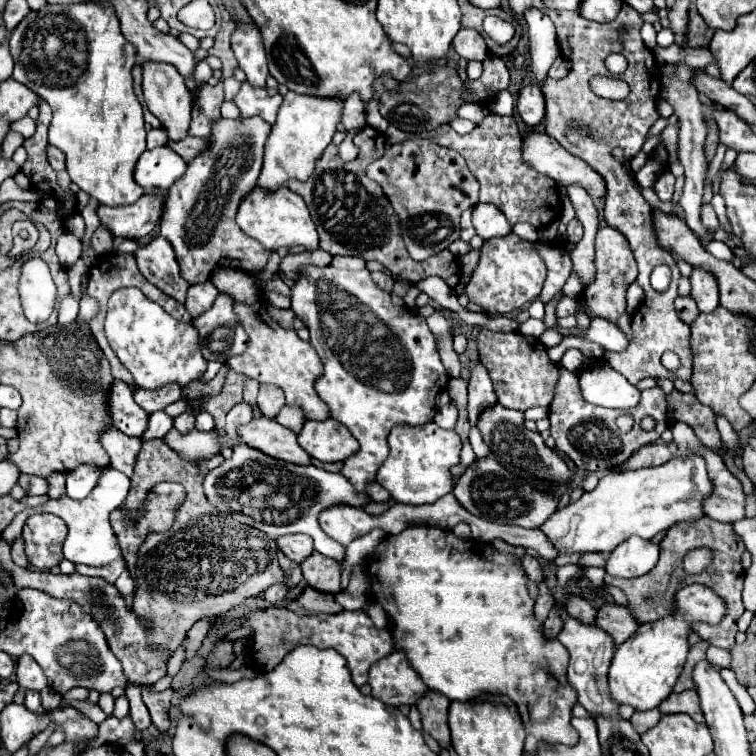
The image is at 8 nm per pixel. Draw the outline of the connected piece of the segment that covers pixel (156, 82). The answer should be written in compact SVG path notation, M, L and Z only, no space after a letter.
M144 60L140 62L142 66L142 90L144 90L144 100L150 112L154 112L160 120L164 130L168 132L170 140L184 140L188 136L188 122L190 122L190 112L192 112L192 94L184 84L184 78L178 74L178 70L172 64L166 62L154 62L154 60Z

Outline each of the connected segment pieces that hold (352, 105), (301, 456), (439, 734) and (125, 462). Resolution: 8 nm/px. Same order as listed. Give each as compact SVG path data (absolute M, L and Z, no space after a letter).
M350 94L350 96L346 98L344 112L342 112L342 126L344 126L348 132L366 126L366 106L362 104L360 94Z
M258 418L242 426L238 432L242 434L242 442L250 442L250 446L270 454L272 458L282 458L294 464L312 464L312 456L300 448L296 432L276 420Z
M428 690L422 698L418 698L418 710L422 714L422 726L428 730L440 746L446 746L450 742L450 732L448 732L448 704L450 700L434 690Z
M108 426L106 432L100 434L100 444L110 456L110 466L130 476L132 468L134 468L136 454L138 454L138 450L142 446L142 440L136 438L136 436L120 434L118 428Z

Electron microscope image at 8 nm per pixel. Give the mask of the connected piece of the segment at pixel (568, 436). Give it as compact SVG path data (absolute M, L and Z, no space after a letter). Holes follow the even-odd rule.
M558 364L558 384L554 386L554 400L550 404L550 434L556 440L556 448L564 452L578 468L596 472L596 470L606 470L614 468L630 458L634 450L638 450L644 444L652 444L660 438L660 434L668 428L668 404L664 402L664 392L659 387L642 392L642 402L626 412L628 416L634 418L634 428L630 432L622 432L616 426L616 418L622 416L622 410L612 410L612 408L602 408L594 406L584 400L582 390L580 390L580 378L576 372L566 370L562 364ZM644 416L654 416L656 418L656 428L652 432L644 432L638 422Z

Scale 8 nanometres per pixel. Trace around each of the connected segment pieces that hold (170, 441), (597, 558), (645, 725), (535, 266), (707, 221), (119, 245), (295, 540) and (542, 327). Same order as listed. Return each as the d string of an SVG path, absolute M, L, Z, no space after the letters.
M172 428L166 436L164 442L178 450L178 454L182 454L184 458L206 458L212 454L218 454L218 438L212 432L198 432L192 430L190 434L180 434L176 428Z
M588 552L580 558L580 566L604 566L606 564L606 554L604 552Z
M652 708L652 710L636 710L634 714L632 714L632 718L630 718L630 722L634 724L634 728L638 728L640 730L640 734L642 732L646 732L648 728L652 728L658 720L660 720L660 710L658 708Z
M508 234L502 238L486 240L480 250L480 262L472 272L466 286L470 302L482 306L486 314L510 314L514 310L526 308L534 298L540 296L542 284L546 280L546 266L534 246L528 240Z
M710 203L702 207L701 221L703 225L711 230L716 230L719 227L718 217Z
M114 238L114 252L130 252L130 254L134 254L134 250L138 250L138 244L134 240Z
M292 534L292 536L282 536L278 538L278 546L282 548L282 552L294 560L294 562L304 562L312 552L314 552L314 544L310 536L304 534Z
M530 318L528 322L518 324L518 332L520 332L522 336L526 336L526 338L540 338L546 330L548 330L548 326L544 324L544 320L534 320L534 318Z

